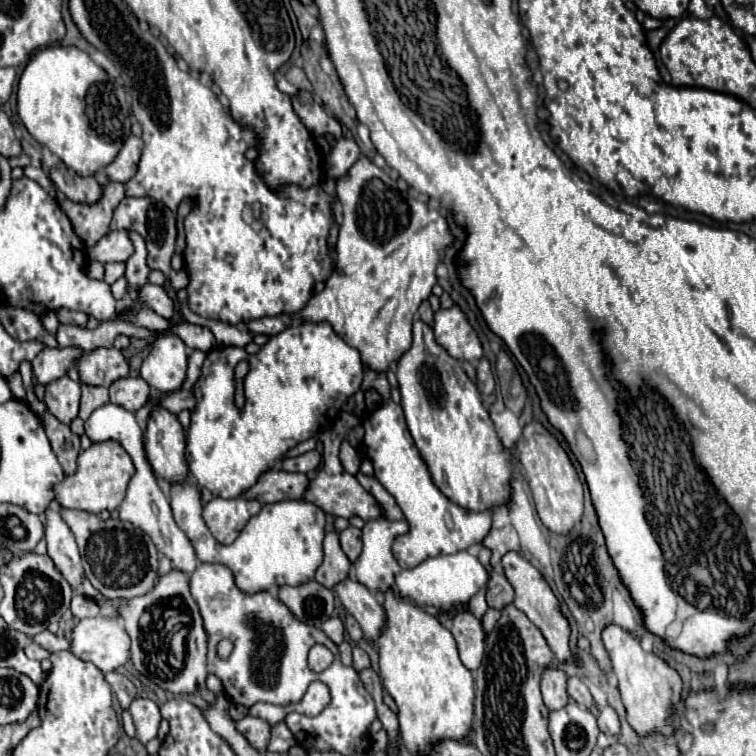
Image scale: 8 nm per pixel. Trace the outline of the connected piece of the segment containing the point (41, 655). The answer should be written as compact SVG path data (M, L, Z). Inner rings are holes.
M30 643L30 645L28 645L28 649L26 649L26 655L28 655L30 659L42 661L42 659L48 659L52 653L50 653L50 651L46 651L44 647L38 647L38 643Z

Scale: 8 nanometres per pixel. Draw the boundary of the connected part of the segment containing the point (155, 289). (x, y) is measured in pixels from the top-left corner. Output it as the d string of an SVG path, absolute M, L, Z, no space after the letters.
M144 285L142 291L140 291L140 299L146 307L154 309L158 315L166 317L166 319L172 319L176 317L176 303L170 299L166 287L160 287L160 285Z

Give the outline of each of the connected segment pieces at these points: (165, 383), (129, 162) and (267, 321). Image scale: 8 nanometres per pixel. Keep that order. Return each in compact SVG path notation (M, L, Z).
M158 333L148 357L144 359L140 376L151 388L159 391L178 391L186 381L188 353L186 345L176 335Z
M128 137L124 147L120 149L120 153L116 155L116 159L106 167L106 173L112 181L120 181L126 183L128 179L132 179L136 175L138 169L138 159L142 155L142 139L140 137Z
M262 317L262 319L252 319L250 323L246 323L250 333L264 333L264 335L272 335L272 317Z

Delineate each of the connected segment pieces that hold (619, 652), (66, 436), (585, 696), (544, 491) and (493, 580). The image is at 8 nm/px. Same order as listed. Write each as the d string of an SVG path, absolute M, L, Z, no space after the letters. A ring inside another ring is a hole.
M610 623L602 631L604 645L610 653L612 667L618 675L618 687L622 695L622 703L628 711L628 723L634 727L638 735L648 735L660 731L664 735L672 735L672 725L668 715L672 711L672 703L680 701L682 679L676 669L672 669L664 659L654 653L644 653L640 641L626 629L616 623Z
M46 411L40 419L42 419L44 431L52 443L52 449L54 449L60 465L64 467L64 473L72 475L76 471L76 457L80 453L78 435L74 435L68 425L54 419L54 415L50 415L50 411Z
M570 677L568 679L568 695L578 703L578 705L584 705L588 707L594 715L598 715L598 705L594 703L588 687L584 685L584 681L580 677Z
M536 419L524 427L522 437L516 443L516 449L518 449L518 461L526 471L528 485L542 523L554 533L568 533L580 521L584 503L582 481L568 453L562 449L558 439Z
M494 569L490 571L488 589L486 589L486 601L488 601L488 607L494 607L494 609L502 609L504 605L514 601L514 589L508 583L504 573L498 573Z

